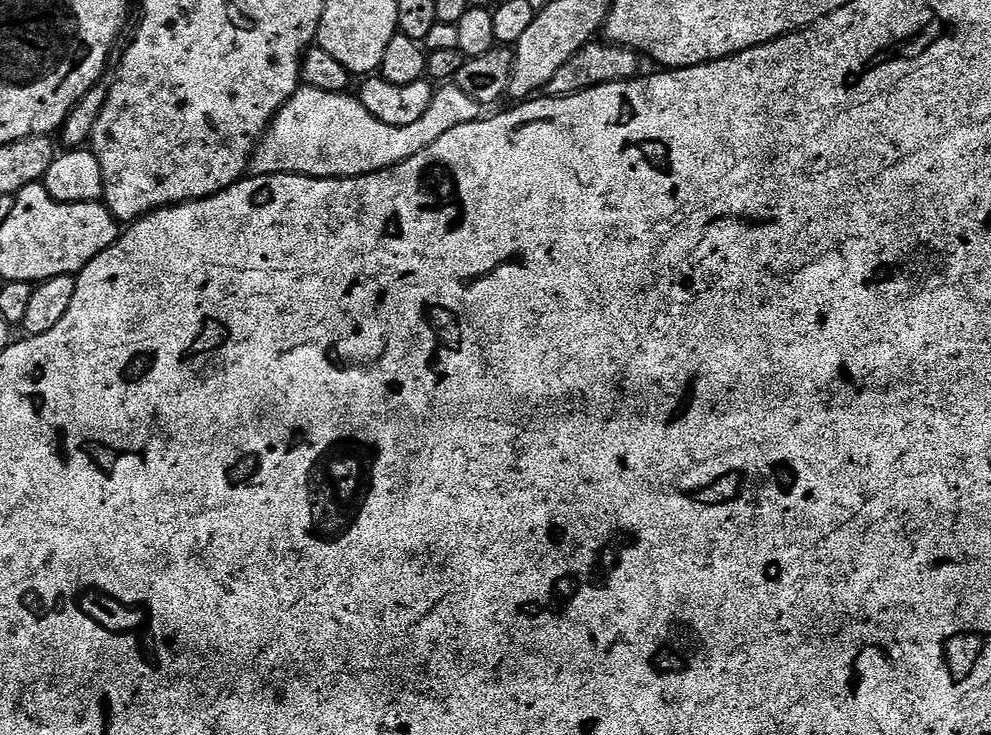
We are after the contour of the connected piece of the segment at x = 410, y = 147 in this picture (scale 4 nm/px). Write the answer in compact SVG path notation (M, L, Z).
M452 82L433 91L430 110L411 126L386 126L386 122L378 122L355 95L302 86L273 118L272 127L256 147L250 168L257 176L273 176L279 172L317 176L319 180L365 176L414 158L414 154L426 150L426 146L434 146L434 142L454 130L454 126L474 122L481 116L480 103L470 98L470 94L462 94Z

